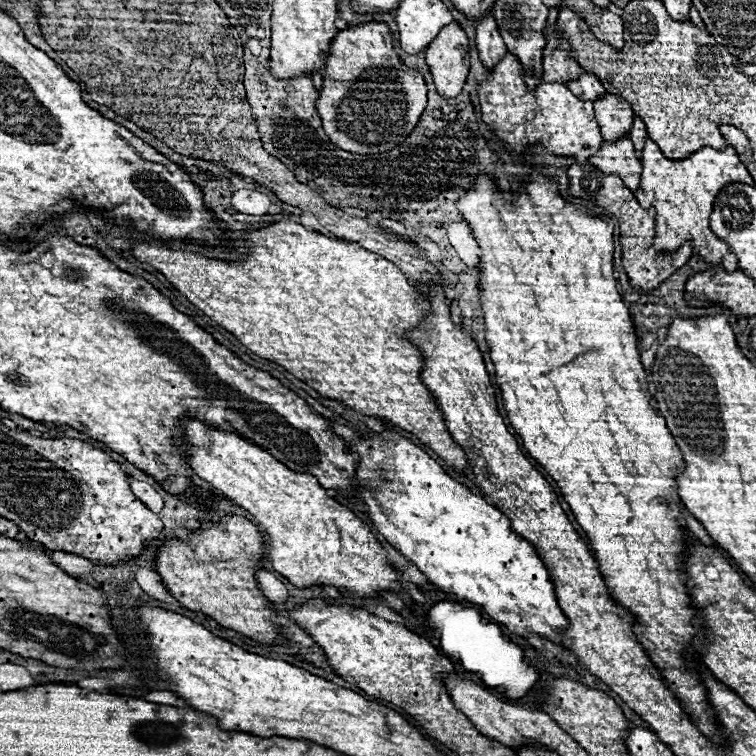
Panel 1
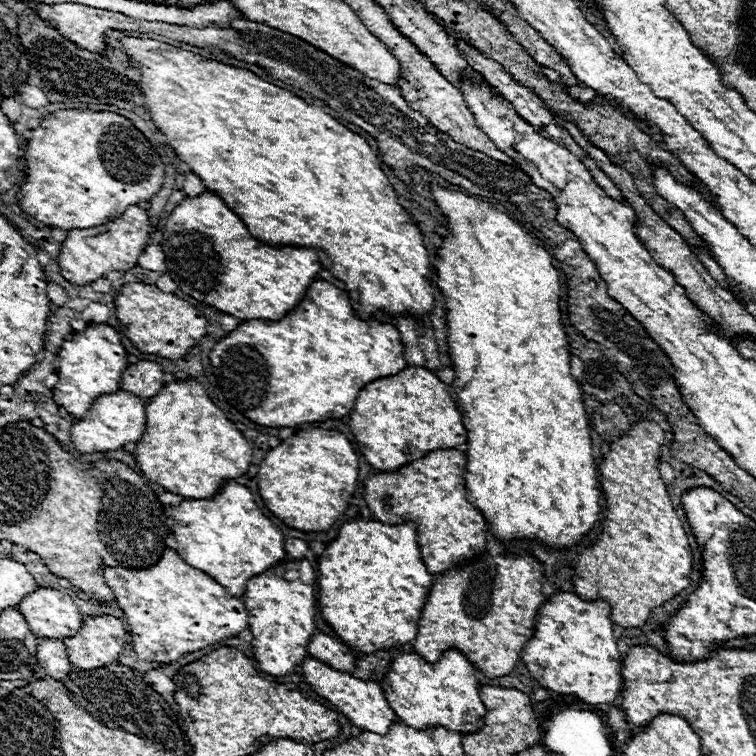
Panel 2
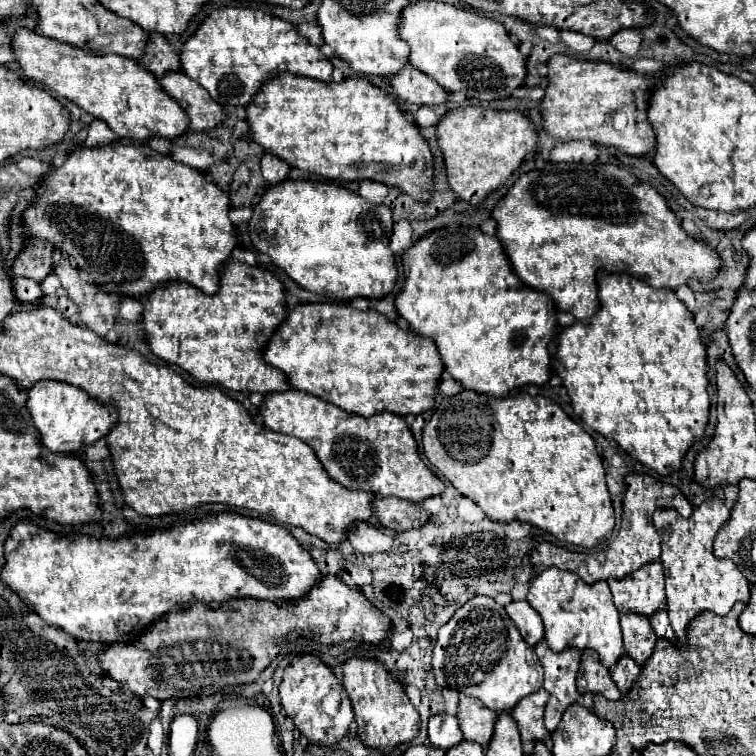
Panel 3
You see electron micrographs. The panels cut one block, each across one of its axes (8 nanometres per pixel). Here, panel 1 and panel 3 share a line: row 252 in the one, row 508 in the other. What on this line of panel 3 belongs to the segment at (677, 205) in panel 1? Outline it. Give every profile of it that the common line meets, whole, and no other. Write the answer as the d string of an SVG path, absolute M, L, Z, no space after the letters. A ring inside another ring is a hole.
M710 498L702 506L694 508L692 516L680 518L676 510L656 510L652 524L656 530L668 526L670 532L662 532L662 566L666 576L666 596L668 596L668 616L670 626L686 646L686 630L690 620L694 620L702 612L714 612L724 616L732 610L732 606L742 600L750 600L750 584L746 582L744 574L734 566L730 560L720 560L712 554L714 534L726 524L730 518L730 510L724 506L722 500Z

